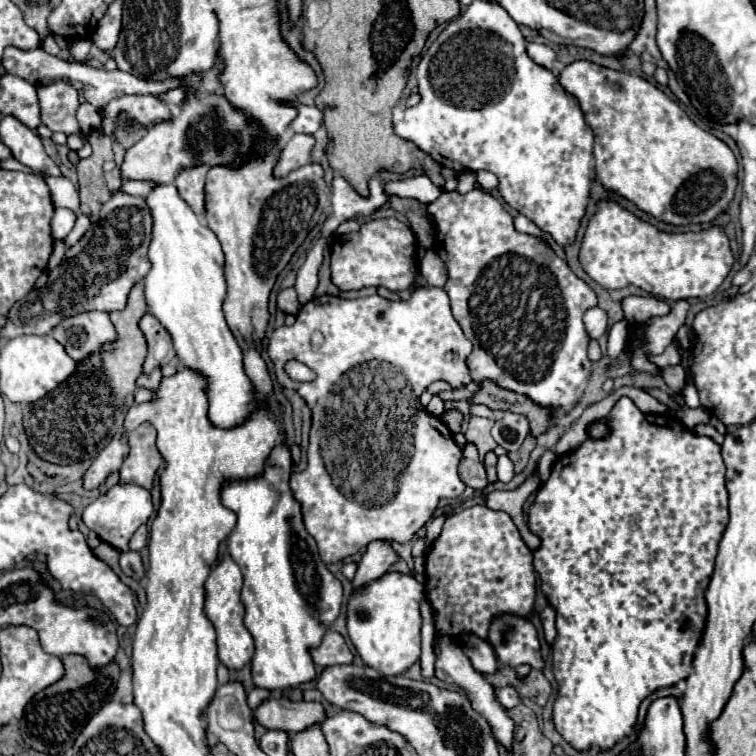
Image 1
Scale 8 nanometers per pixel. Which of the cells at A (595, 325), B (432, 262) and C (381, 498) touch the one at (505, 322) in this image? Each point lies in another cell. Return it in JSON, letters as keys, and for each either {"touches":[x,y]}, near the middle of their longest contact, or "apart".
{"A":{"touches":[584,324]},"B":{"touches":[443,264]},"C":{"touches":[462,333]}}

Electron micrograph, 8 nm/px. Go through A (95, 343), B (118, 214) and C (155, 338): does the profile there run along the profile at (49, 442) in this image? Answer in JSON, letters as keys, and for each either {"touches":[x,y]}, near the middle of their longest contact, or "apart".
{"A":{"touches":[106,342]},"B":{"touches":[127,298]},"C":{"touches":[145,340]}}

